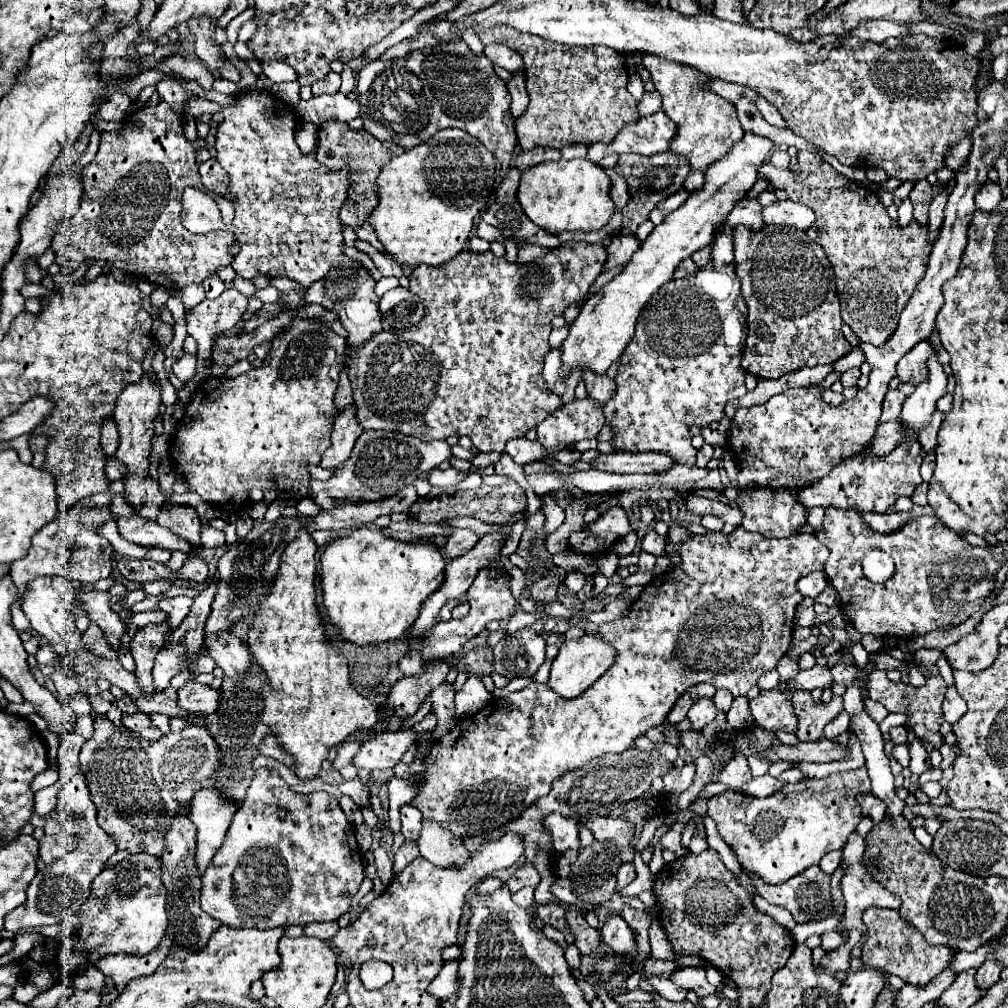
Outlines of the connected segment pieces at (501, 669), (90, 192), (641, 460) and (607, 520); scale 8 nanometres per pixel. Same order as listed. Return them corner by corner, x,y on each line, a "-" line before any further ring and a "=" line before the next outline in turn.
521,628
495,646
495,672
505,678
533,676
545,662
545,640
533,628
=
161,102
159,106
145,106
145,108
139,108
139,110
135,110
131,116
127,116
127,120
125,120
125,124
123,124
121,130
105,132
105,134
101,136
99,152
97,152
95,160
93,160
91,164
87,164
85,170
83,170
83,184
85,184
85,194
83,194
83,198
81,198
81,208
79,208
79,212
77,212
71,220
65,220
63,226
57,228
55,238
53,238
53,244
51,244
51,248
55,250
55,256
57,256
55,262
57,262
59,266
67,266
67,268
75,270
75,268
79,268
79,266
83,264
83,260
87,260
87,258
95,258
95,260
113,262
115,268
119,268
121,272
135,274
135,276
145,278
145,280
149,280
149,282
155,282
155,284
159,284
159,286
165,286
165,288
179,288
179,290
183,290
183,288
189,286
189,284
201,284
205,278
215,276
215,272
217,272
219,266
229,266
229,264
233,262
233,256
231,256
229,250
227,250
227,246
235,240
235,236
233,236
231,232
193,234
193,232
189,232
189,230
181,224
181,210
183,210
183,202
181,202
181,200
183,200
183,190
185,190
187,186
193,186
193,188
197,188
206,194
209,194
209,196
218,203
221,217
225,224
230,224
232,222
235,216
235,210
232,204
222,196
216,195
207,190
205,184
201,182
199,166
197,166
196,162
196,147
194,144
191,144
191,142
187,142
187,138
183,136
183,120
181,120
181,114
177,114
171,106
167,106
167,102
=
615,452
615,454
601,454
593,468
617,472
617,474
663,474
675,466
675,460
663,452
=
621,506
607,508
593,524
569,536
569,544
579,554
603,554
615,540
633,532
627,512

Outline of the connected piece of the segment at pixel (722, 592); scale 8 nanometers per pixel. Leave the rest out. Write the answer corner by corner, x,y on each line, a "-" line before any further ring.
737,528
733,530
731,534
721,534
721,532
709,532
705,536
691,536
691,540
687,540
685,544
681,546
673,546
673,544
667,544
667,552
681,552
681,564
671,568
669,572
653,578
653,582
649,582
645,586
645,590
641,592
639,600
633,602
631,610
615,620
615,622
607,622
607,624
601,624
599,626
599,632
603,636
603,640
607,640
609,644
613,644
617,648
617,658
613,662
613,666
591,686
587,688
587,692
583,692
581,696
577,698
561,698
557,692
553,692
551,688
547,688
549,684
529,684
527,688
519,690
519,692
511,692
509,696
501,698
499,702
493,700
489,702
483,710
479,710
477,714
473,716
463,716
457,720
457,724
447,732
447,736
439,738
429,754
425,756
425,772
421,774
421,780
419,780
419,792
415,796
415,800
411,802
415,808
421,810
423,818
433,818
435,822
439,824
461,824
463,822
463,830
465,830
465,836
473,836
473,834
483,834
483,832
493,832
493,830
499,830
503,828
505,824
509,824
511,820
519,818
537,798
549,794
551,790
551,784
555,780
559,780
563,774
571,772
571,770
577,770
577,768
583,768
587,762
591,762
593,758
599,758
599,756
605,756
605,754
621,754
625,752
627,748
633,746
635,738
645,734
649,728
655,728
655,726
661,726
669,714
669,710
673,708
673,704
677,702
677,698
691,686
699,684
699,682
709,682
709,684
715,684
717,688
725,688
729,690
733,696
745,696
751,686
757,684
759,676
765,674
767,670
775,668
777,662
785,656
789,644
791,644
791,634
793,634
793,616
795,616
795,606
803,600
803,596
795,590
795,584
801,576
813,572
813,570
823,570
825,566
825,560
829,556
829,550
817,540
815,534
793,534
793,536
787,536
787,538
765,538
757,532
747,532
745,528

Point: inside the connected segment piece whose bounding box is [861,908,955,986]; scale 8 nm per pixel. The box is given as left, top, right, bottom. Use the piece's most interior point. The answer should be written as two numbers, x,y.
893,948

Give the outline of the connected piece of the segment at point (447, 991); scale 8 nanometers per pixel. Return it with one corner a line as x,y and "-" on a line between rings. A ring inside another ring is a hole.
461,956
455,958
455,960
445,962
443,970
439,972
439,976
429,986
429,992
433,996
447,1000
447,998
451,998
453,994
459,992
459,988
461,988
461,980
459,980
459,960
461,960

